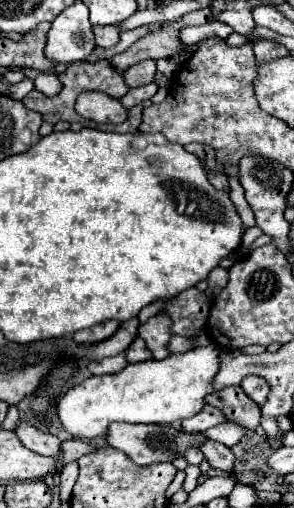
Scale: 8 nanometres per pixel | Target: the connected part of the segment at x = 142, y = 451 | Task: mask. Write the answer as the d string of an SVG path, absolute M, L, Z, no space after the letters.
M111 423L107 431L107 443L119 451L123 451L137 465L153 465L159 461L173 461L183 457L187 447L199 447L205 441L205 435L183 433L173 425L145 425L145 423Z

